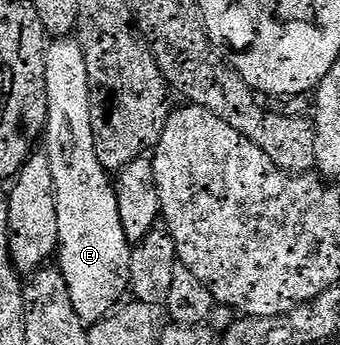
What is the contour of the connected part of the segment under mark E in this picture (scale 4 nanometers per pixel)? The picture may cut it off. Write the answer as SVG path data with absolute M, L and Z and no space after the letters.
M76 37L58 38L48 43L45 52L45 99L47 124L43 152L51 164L59 220L56 257L61 258L59 269L63 280L67 280L67 292L71 296L75 316L79 316L81 322L92 324L113 313L126 297L124 294L129 290L131 272L131 243L124 235L119 220L114 183L103 164L99 164L95 152L87 62L83 60L83 48Z

